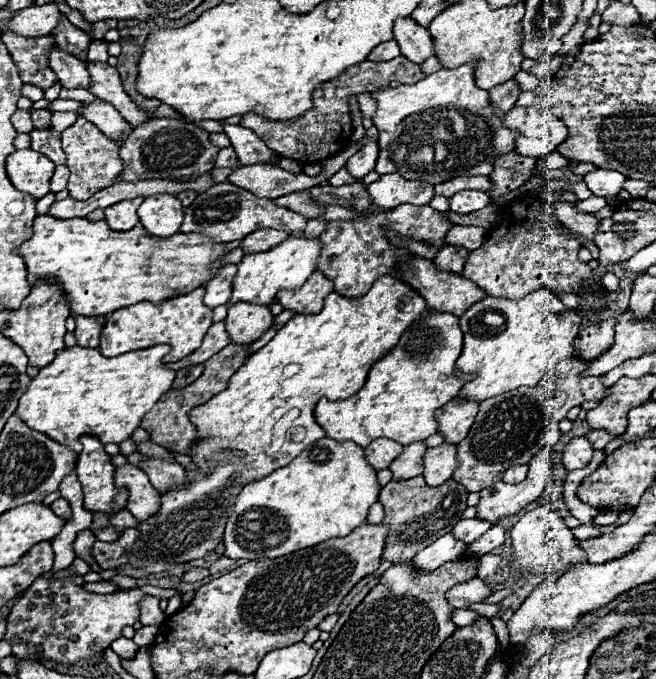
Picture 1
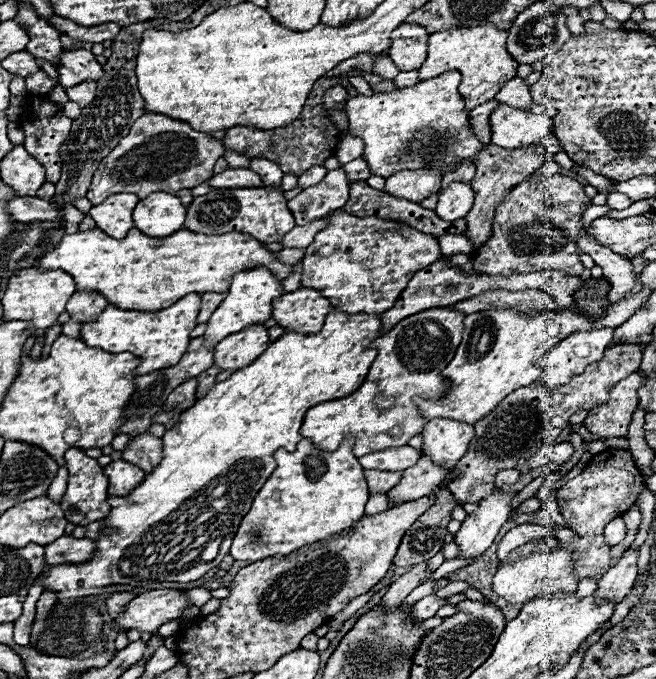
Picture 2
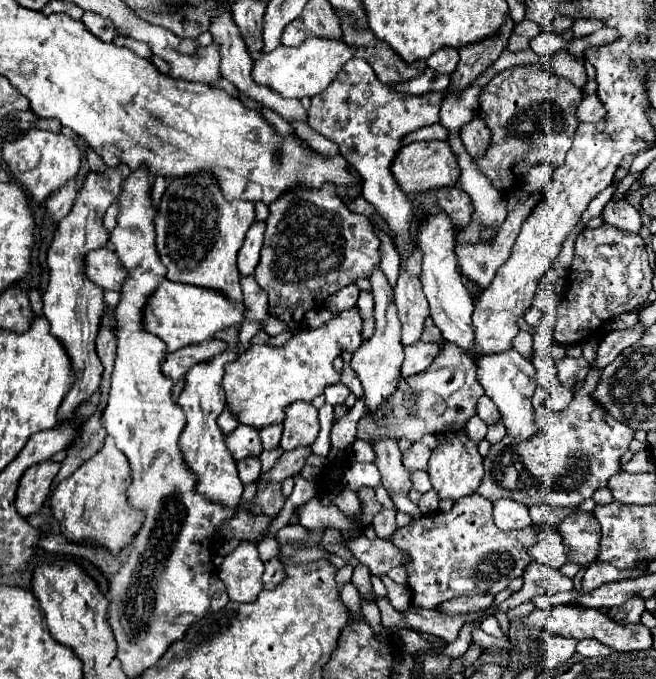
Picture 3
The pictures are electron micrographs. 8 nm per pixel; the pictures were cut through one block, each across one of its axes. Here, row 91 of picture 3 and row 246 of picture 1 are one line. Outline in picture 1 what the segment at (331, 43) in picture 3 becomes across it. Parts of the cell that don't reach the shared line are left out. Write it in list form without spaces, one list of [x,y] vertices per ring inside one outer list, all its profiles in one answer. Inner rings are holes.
[[[290,234],[284,242],[278,244],[278,248],[270,248],[266,252],[254,252],[246,254],[242,262],[238,264],[238,274],[234,276],[234,292],[226,306],[232,306],[234,302],[250,302],[250,304],[270,304],[278,290],[292,290],[300,288],[304,280],[314,272],[316,260],[322,252],[320,238],[306,238],[300,234]]]

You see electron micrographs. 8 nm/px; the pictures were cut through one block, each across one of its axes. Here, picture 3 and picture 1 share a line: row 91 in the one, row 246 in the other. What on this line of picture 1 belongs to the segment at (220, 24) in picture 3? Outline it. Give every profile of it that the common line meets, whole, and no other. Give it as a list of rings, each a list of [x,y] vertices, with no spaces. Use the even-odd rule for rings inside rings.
[[[264,228],[264,230],[256,230],[248,236],[244,236],[244,240],[240,242],[240,248],[244,250],[244,254],[252,254],[252,252],[264,252],[274,248],[276,244],[280,244],[282,240],[286,240],[286,232],[280,230],[272,230],[272,228]]]

